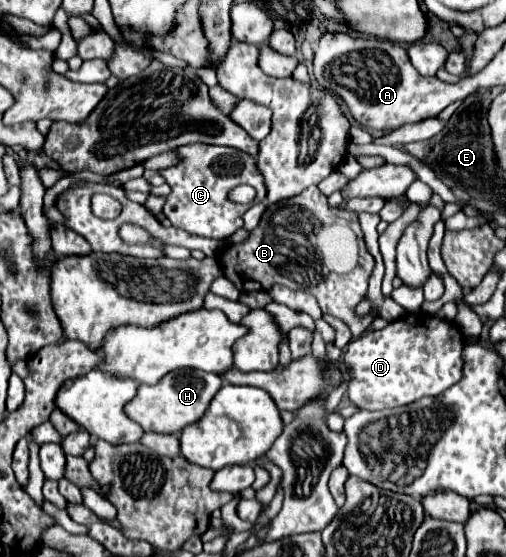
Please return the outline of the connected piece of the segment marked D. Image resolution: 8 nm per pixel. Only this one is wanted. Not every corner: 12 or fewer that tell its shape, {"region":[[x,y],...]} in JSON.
{"region":[[406,313],[352,339],[348,397],[386,409],[462,377],[456,323]]}

